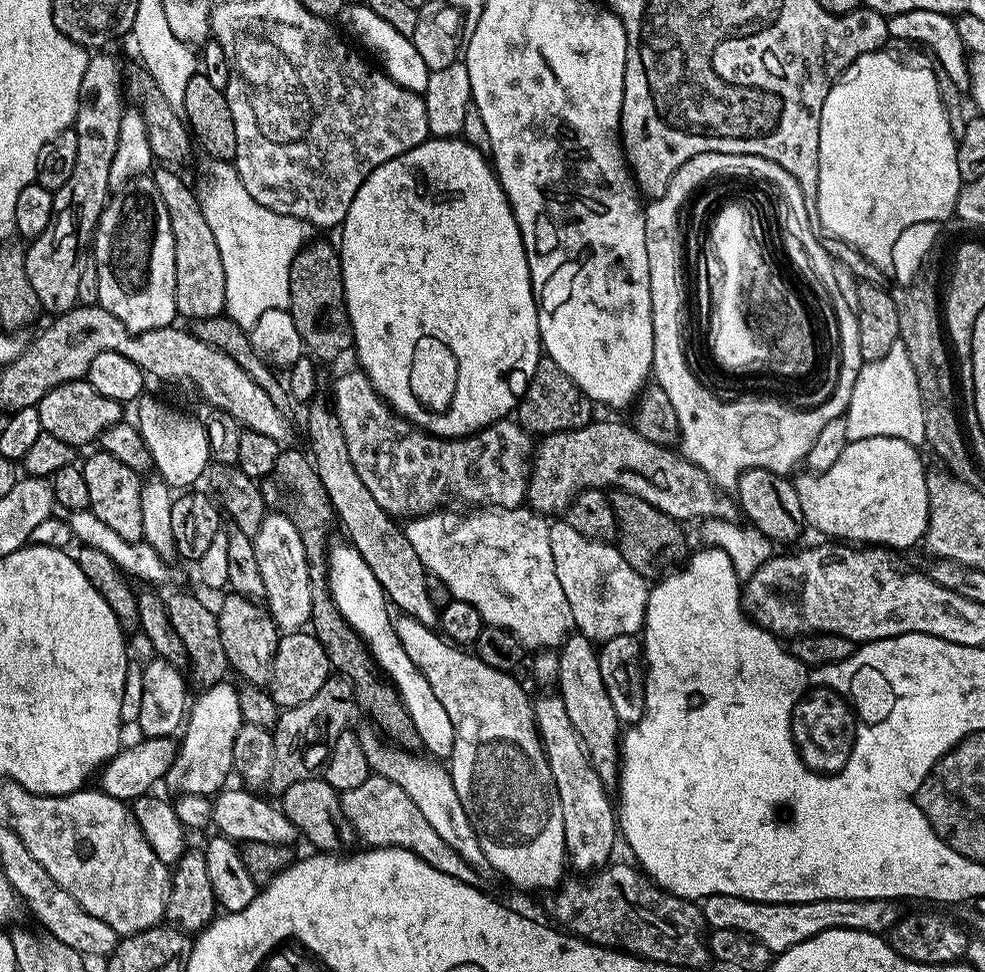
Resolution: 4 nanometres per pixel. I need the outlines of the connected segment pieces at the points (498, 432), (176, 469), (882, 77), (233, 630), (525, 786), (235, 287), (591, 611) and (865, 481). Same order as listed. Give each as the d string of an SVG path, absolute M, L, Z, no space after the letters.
M359 370L337 378L330 404L342 426L342 438L346 440L350 462L354 462L354 470L358 470L358 478L362 478L374 502L378 502L378 506L382 506L382 510L386 510L389 516L424 516L427 512L443 509L447 505L444 503L452 499L473 500L476 503L473 505L492 508L519 508L525 503L534 440L515 419L499 420L470 436L434 436L397 414L376 393L368 375Z
M141 395L136 402L138 407L136 425L140 436L146 442L147 449L150 450L153 467L157 475L167 481L169 487L176 490L193 487L195 485L193 483L205 475L212 460L209 454L209 439L204 428L205 423L148 395Z
M881 50L879 52L867 52L857 58L850 67L837 78L836 84L830 90L830 94L826 94L826 106L822 106L822 118L820 119L820 129L818 130L818 186L816 190L816 202L814 205L814 216L822 227L828 231L827 235L833 240L841 240L846 242L850 246L854 246L854 250L858 250L858 254L862 254L870 263L874 263L878 266L878 269L892 273L894 270L894 261L892 261L892 255L894 255L894 242L898 239L898 234L902 234L902 230L906 230L906 226L914 226L914 222L944 222L947 216L951 217L956 211L956 199L960 193L962 187L962 181L960 178L960 171L958 170L958 154L956 153L956 146L958 143L958 137L950 130L950 122L946 118L946 110L944 109L944 103L940 97L940 91L938 90L938 82L936 81L936 72L933 69L928 68L915 68L912 64L903 64L900 60L895 60L894 57L888 53L888 50Z
M228 594L228 597L221 602L220 608L218 607L216 621L220 627L222 646L226 649L226 658L231 669L240 674L241 681L261 686L267 685L274 666L276 647L281 638L281 633L272 617L257 601Z
M400 614L395 617L396 637L402 642L402 650L410 654L410 662L414 662L417 672L421 672L430 682L430 690L434 690L434 698L442 702L442 710L450 714L450 722L454 726L454 746L450 757L450 771L454 790L458 794L458 802L462 802L462 810L466 810L466 818L470 818L470 826L474 826L474 834L478 834L478 842L482 846L482 854L486 854L488 868L498 875L505 876L516 888L525 888L528 892L536 892L539 888L555 889L565 879L566 857L564 855L564 835L562 834L562 806L558 806L558 790L554 790L554 778L550 778L550 766L546 762L544 748L540 744L540 735L536 733L536 720L532 716L533 701L524 693L525 685L515 681L510 672L494 670L494 666L486 666L471 651L449 642L439 631L428 628L414 618Z
M209 159L207 163L204 180L194 184L194 191L210 230L214 230L218 254L222 254L222 270L226 274L224 312L238 326L250 330L266 310L287 308L290 266L301 248L309 243L310 228L303 220L266 210L266 206L254 202L229 161Z
M567 522L549 523L548 529L550 554L554 554L554 570L558 574L558 582L562 582L566 602L570 602L575 631L581 632L587 640L593 642L603 642L619 636L636 636L644 626L650 591L649 581L636 572L634 566L626 562L626 558L622 558L620 549L615 543L586 538L578 534L578 530L574 530L574 526L570 526Z
M866 438L865 440L853 440L842 450L842 455L838 457L838 462L830 466L825 472L815 474L803 474L804 476L795 477L796 493L798 502L802 502L802 514L804 515L805 525L809 529L817 528L821 532L821 537L835 538L840 542L863 542L868 546L883 546L888 550L896 548L912 548L923 541L926 530L928 529L928 472L926 467L920 462L917 445L906 442L902 438Z

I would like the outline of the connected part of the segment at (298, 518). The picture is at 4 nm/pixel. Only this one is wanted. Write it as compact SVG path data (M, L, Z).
M281 450L274 462L274 470L266 474L260 481L260 493L264 499L265 509L282 514L294 522L294 530L298 530L298 538L302 538L302 546L308 559L308 573L312 583L312 619L310 631L322 642L322 650L326 650L329 665L339 675L345 676L356 689L356 703L386 735L389 741L400 746L412 746L417 743L416 731L410 722L404 703L391 683L382 679L381 673L374 667L374 661L364 646L363 640L348 623L338 614L331 594L328 593L328 566L326 563L326 545L328 527L334 524L332 503L318 478L311 459L300 452Z

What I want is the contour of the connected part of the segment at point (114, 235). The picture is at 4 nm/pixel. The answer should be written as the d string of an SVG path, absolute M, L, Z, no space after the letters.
M151 175L139 176L126 186L111 193L104 213L96 222L94 253L98 264L99 305L110 310L122 326L132 332L145 332L169 327L177 319L176 279L174 278L174 234L170 230L170 214L166 214L166 202L158 194L158 186Z

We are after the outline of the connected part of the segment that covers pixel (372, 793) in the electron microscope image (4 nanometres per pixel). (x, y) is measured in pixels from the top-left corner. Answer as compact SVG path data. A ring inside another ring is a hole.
M371 774L362 786L341 792L340 802L342 814L346 814L353 833L359 839L361 836L367 847L405 848L418 854L422 862L434 866L434 870L442 870L442 874L450 874L450 878L458 878L467 884L477 883L477 869L471 868L458 853L450 850L450 846L446 846L446 842L442 842L442 838L438 838L438 830L434 830L434 826L426 822L422 810L414 806L410 794L406 794L406 790L398 786L398 782L390 782L390 778Z

